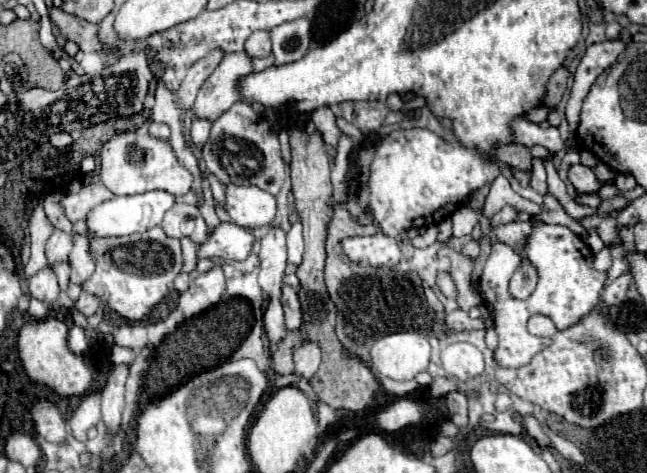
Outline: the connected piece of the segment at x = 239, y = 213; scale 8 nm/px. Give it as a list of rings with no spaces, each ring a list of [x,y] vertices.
[[[226,185],[226,213],[246,229],[270,225],[276,217],[276,199],[256,185]]]

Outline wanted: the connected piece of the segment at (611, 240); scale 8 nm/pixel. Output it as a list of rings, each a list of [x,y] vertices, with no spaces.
[[[606,219],[598,225],[598,235],[600,239],[604,241],[606,247],[614,247],[614,245],[620,245],[620,229],[618,229],[618,223],[614,219]]]

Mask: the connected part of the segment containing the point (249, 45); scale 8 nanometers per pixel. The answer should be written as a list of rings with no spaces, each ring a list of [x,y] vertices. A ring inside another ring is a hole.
[[[256,31],[246,41],[246,53],[252,57],[268,57],[272,53],[270,31]]]

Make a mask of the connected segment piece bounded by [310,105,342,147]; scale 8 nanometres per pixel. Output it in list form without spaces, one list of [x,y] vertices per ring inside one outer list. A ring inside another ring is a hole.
[[[324,105],[324,107],[316,109],[316,111],[312,111],[310,117],[312,117],[316,129],[320,129],[324,141],[330,143],[332,147],[338,147],[338,139],[342,137],[342,131],[338,129],[338,125],[336,125],[336,117],[334,117],[334,113],[330,111],[330,107]]]

